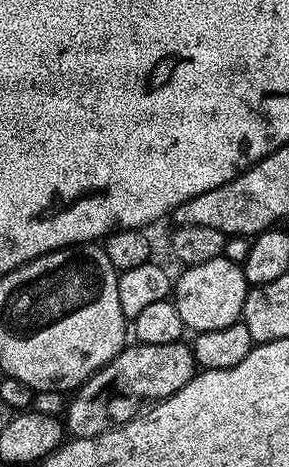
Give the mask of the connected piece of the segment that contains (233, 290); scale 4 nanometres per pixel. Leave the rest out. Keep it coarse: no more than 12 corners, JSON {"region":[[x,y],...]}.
{"region":[[221,257],[184,267],[174,302],[189,332],[241,322],[250,286]]}

